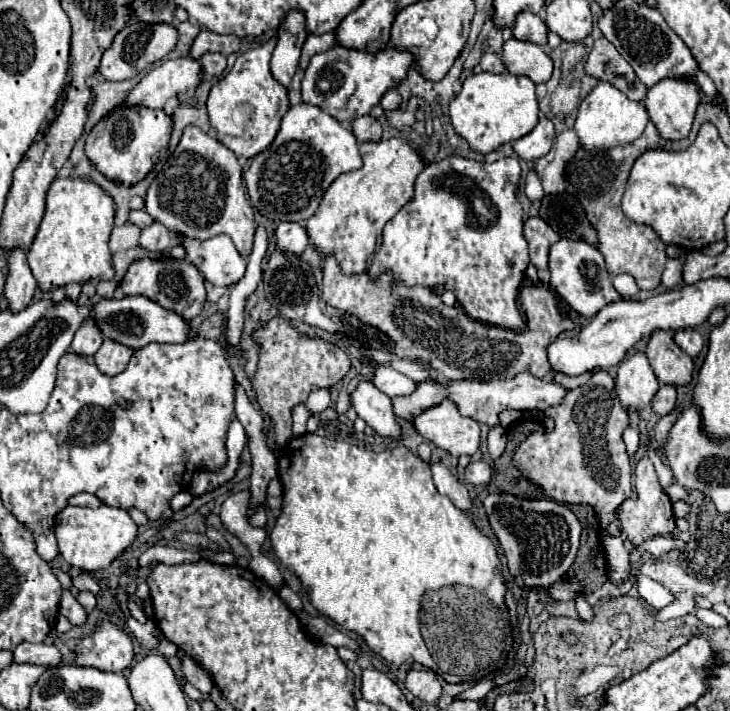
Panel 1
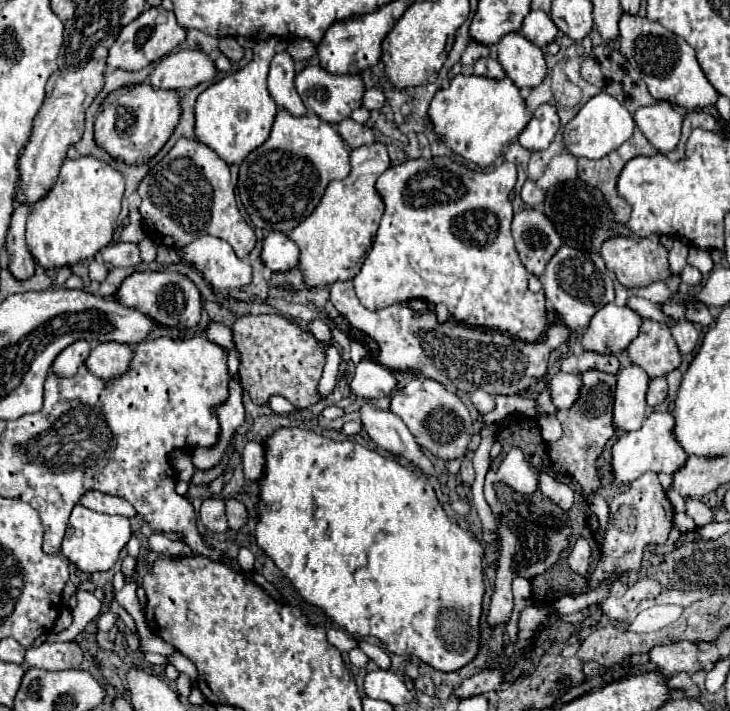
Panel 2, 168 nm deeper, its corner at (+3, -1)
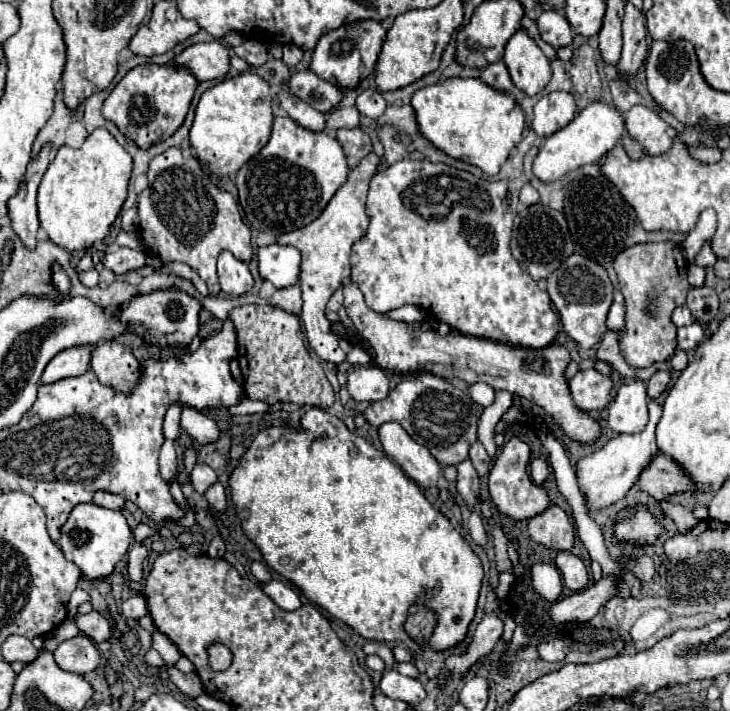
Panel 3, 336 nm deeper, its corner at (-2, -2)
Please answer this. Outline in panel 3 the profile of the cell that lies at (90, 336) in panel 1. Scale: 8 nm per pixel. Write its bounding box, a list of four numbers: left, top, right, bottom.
[41,347,91,383]

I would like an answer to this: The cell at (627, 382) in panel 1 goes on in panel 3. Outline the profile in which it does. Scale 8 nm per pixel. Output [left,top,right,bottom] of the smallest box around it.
[607,379,647,433]

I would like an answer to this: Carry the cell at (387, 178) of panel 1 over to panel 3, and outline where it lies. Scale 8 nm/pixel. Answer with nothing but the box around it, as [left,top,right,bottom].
[277,155,379,363]

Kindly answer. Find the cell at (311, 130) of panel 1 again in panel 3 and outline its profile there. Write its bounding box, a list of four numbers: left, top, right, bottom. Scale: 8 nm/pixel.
[235,117,349,237]

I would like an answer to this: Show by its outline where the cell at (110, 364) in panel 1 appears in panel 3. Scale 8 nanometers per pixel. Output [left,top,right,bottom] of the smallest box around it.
[91,341,141,393]

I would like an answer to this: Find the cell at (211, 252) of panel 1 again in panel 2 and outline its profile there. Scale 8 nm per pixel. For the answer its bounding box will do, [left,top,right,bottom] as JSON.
[176,236,252,290]

